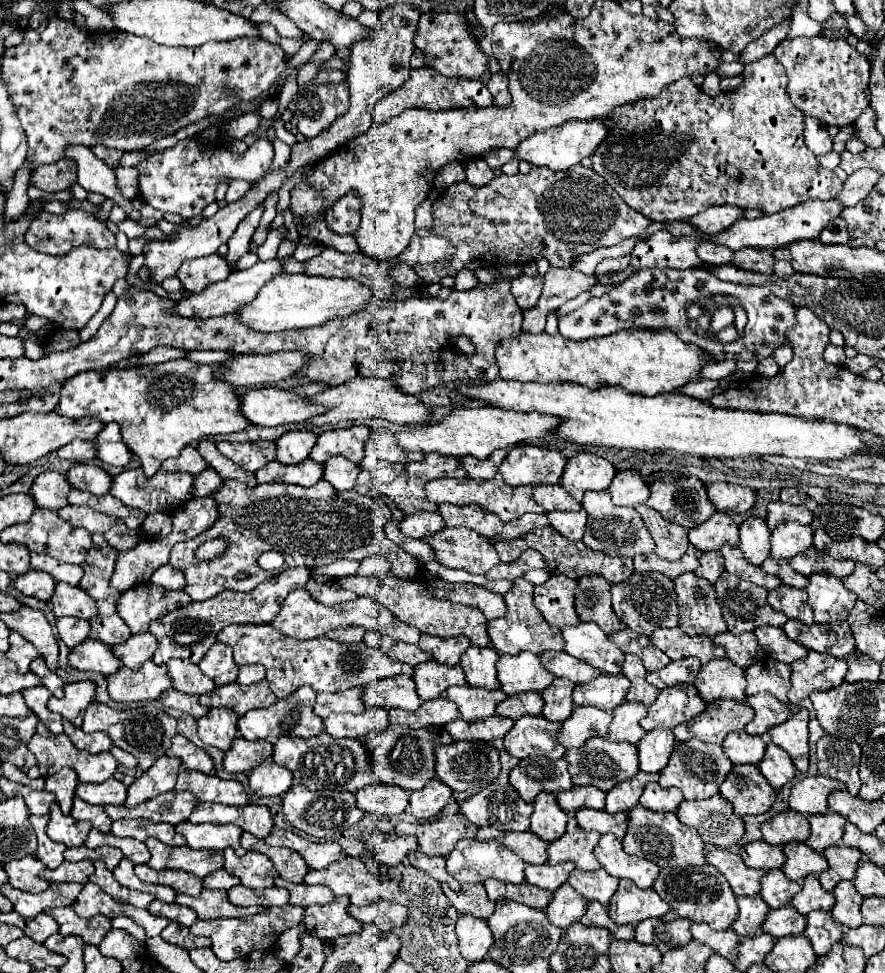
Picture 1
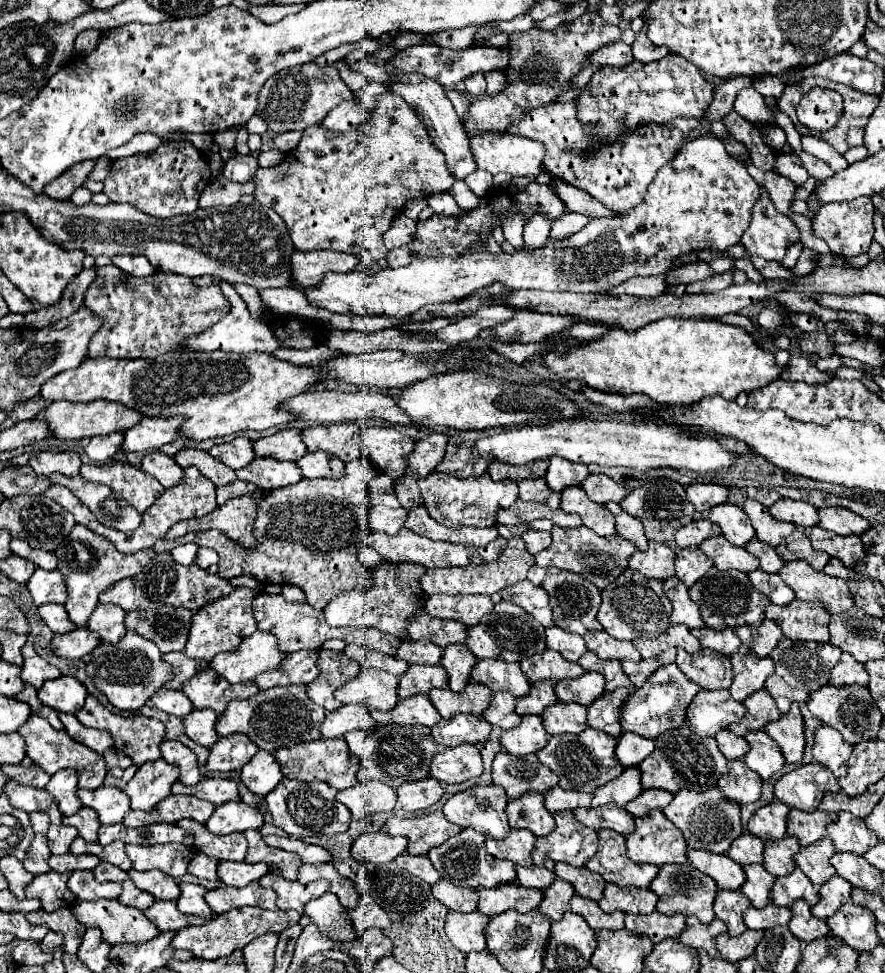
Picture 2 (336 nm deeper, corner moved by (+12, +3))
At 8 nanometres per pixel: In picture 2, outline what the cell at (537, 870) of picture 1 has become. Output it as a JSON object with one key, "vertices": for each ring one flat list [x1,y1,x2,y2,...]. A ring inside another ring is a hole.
{"vertices":[[547,860,543,866,531,866,531,868,517,866,517,882,527,888,545,890,555,880,553,866,555,866,555,862,551,862,551,860]]}

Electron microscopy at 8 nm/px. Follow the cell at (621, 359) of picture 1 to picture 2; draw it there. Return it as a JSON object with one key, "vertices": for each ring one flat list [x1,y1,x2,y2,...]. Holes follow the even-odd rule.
{"vertices":[[663,318,655,320,639,330,627,334,625,330,609,330,599,342,583,346,583,350,571,350,567,358,555,358,547,354,543,364,563,378,581,378,587,386,601,392,617,394,645,394,659,404,695,404,707,396,721,396,725,400,735,400,741,392,751,392,763,388,769,382,775,382,785,366,775,364,775,356,763,350,743,328,723,324,719,320,681,320,681,318]]}

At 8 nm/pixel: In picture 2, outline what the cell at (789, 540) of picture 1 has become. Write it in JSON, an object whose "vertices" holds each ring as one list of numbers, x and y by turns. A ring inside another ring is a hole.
{"vertices":[[745,500,743,510,751,518,751,524,757,530,757,538,769,546,779,546,797,528,795,524,775,520,769,514,769,508,765,508,761,502]]}

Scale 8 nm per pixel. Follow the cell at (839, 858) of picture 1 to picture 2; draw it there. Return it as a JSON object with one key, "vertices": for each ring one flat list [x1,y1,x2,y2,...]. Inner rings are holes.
{"vertices":[[823,838,815,844,809,844,809,846,803,846,797,854,795,854,795,864,797,868,801,868,807,878,821,886,825,884,831,876,835,876,835,868,831,866,829,858,835,854,835,846,829,838]]}

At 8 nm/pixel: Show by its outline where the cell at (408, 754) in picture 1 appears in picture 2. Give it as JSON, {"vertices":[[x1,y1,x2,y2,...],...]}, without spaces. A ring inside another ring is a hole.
{"vertices":[[375,726,373,730,353,730,345,734,349,748,359,758,359,780,383,780,391,788,399,788,405,782,423,780,429,776,429,762,435,754,443,752,445,746,439,746,431,738,431,730,425,726]]}

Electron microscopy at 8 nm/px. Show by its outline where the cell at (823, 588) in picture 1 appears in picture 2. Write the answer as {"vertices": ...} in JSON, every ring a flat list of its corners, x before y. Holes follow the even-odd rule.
{"vertices":[[803,560,785,562,785,566,779,570,779,576,795,590,799,600,823,602,831,614,839,614,853,606,853,596,841,578,811,570,811,566]]}

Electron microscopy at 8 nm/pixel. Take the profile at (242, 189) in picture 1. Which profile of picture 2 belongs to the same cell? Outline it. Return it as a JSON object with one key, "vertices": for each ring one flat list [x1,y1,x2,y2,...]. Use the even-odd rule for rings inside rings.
{"vertices":[[235,154,233,158,229,158,229,162,225,164,223,176,231,182,249,182,255,176,255,170,259,168,259,162,255,156,241,156]]}

